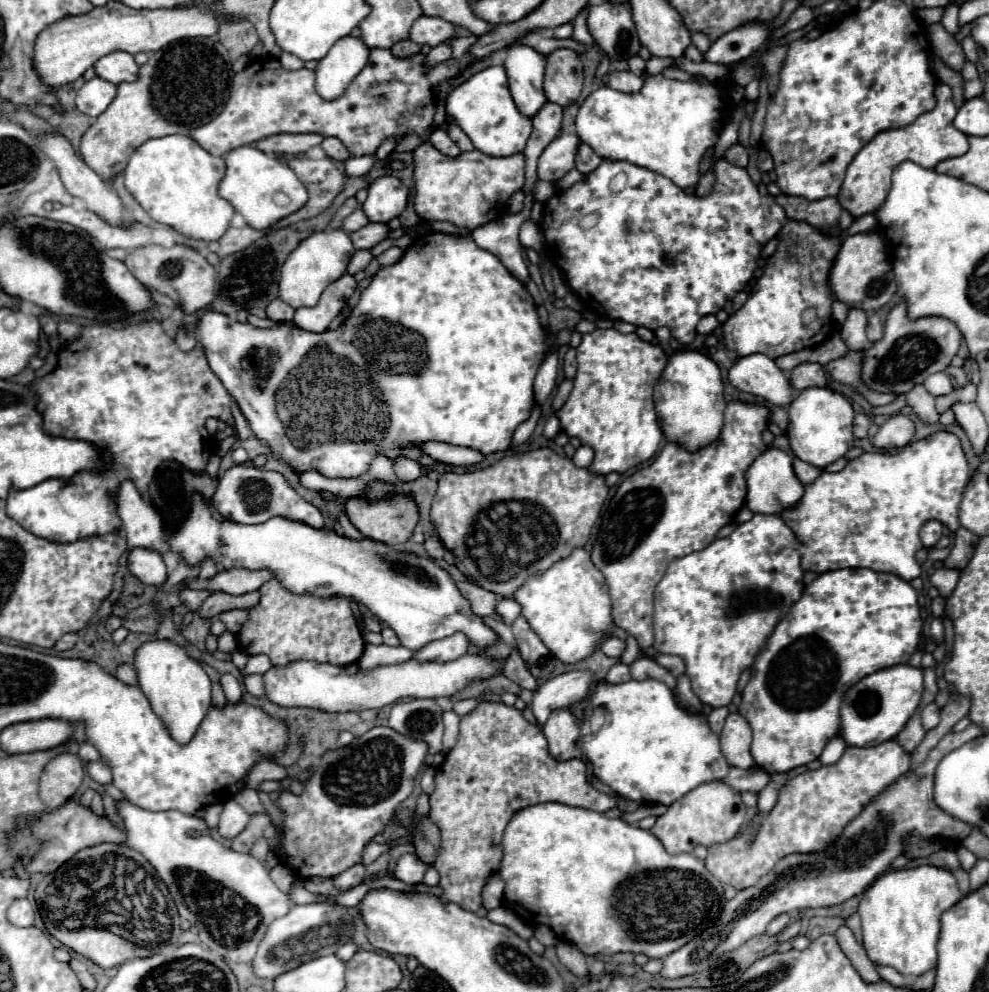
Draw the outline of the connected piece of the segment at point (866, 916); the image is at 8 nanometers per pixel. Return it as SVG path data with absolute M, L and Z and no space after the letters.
M921 865L879 875L861 895L857 909L863 925L863 945L869 959L873 963L891 965L905 975L921 975L935 967L939 917L961 897L953 873L943 867Z

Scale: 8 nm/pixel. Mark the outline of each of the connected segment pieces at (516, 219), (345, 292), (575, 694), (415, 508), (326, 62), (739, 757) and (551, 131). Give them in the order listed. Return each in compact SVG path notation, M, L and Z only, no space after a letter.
M525 207L521 213L505 215L499 221L481 225L473 229L471 239L485 251L491 251L499 257L499 261L513 273L521 283L529 281L529 271L523 259L523 247L519 243L519 225L529 217L529 207Z
M343 275L341 279L333 281L321 295L319 303L311 309L301 307L295 311L293 323L305 331L311 333L323 333L329 323L341 313L341 309L345 307L347 299L351 299L351 295L355 293L357 281L353 275Z
M569 671L547 679L531 699L531 711L543 725L553 709L569 707L587 697L587 691L595 685L593 675L585 671Z
M393 495L391 499L381 499L381 501L371 501L371 499L361 499L361 497L351 497L345 503L345 511L351 519L351 523L365 535L381 543L389 545L401 545L407 543L413 535L415 525L419 523L419 505L415 503L413 495Z
M359 37L339 39L317 67L317 93L323 99L337 99L361 73L369 59L369 47Z
M731 713L727 717L719 739L721 739L721 751L729 765L741 769L749 769L755 765L749 751L751 727L739 713Z
M545 103L541 111L533 117L533 133L523 151L525 155L523 191L529 191L537 181L537 159L541 157L541 151L559 135L561 119L563 119L563 107L557 107L557 103Z

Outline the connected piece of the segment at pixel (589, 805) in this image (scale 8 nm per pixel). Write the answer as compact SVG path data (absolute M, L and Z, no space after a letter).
M481 701L471 713L463 715L459 721L459 737L455 747L447 753L443 765L435 773L435 791L431 793L431 813L429 817L437 823L441 833L441 847L433 867L437 869L443 891L443 903L457 903L465 911L477 911L481 907L481 889L489 875L497 869L501 861L501 833L515 811L543 803L555 801L571 807L583 807L597 813L605 813L617 807L617 801L605 793L599 793L587 785L587 765L583 759L555 761L547 751L547 739L541 727L531 725L521 711L505 703Z

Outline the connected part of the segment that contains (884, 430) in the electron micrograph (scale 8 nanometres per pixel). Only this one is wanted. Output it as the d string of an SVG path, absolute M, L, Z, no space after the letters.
M893 415L887 419L885 425L879 427L877 435L873 437L873 445L877 449L899 449L911 443L915 437L915 423L907 415Z

